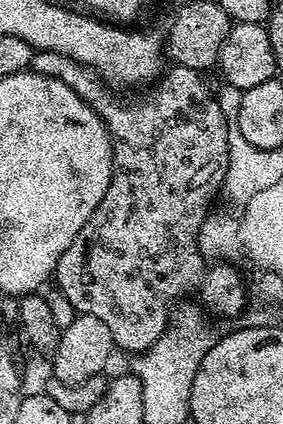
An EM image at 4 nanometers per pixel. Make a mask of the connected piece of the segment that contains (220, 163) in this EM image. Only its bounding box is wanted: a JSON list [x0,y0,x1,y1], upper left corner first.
[30,51,244,354]

